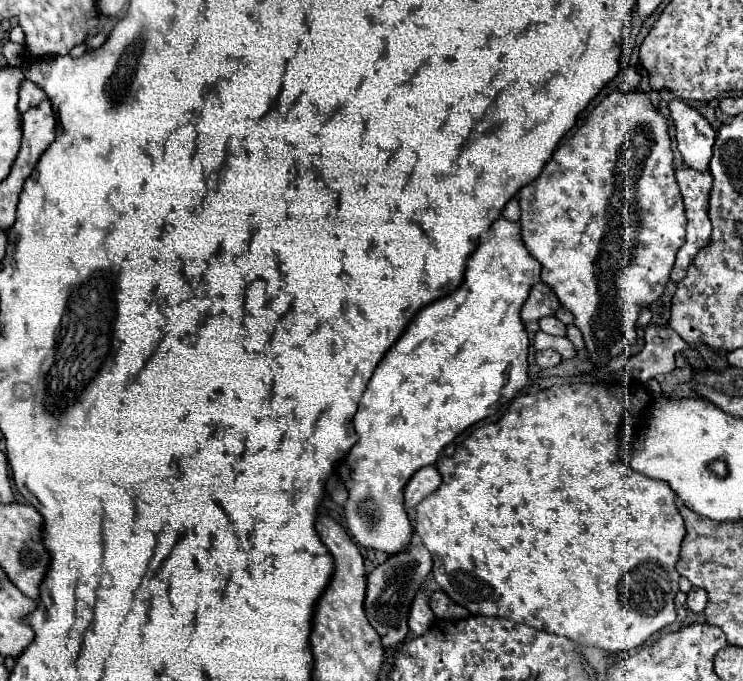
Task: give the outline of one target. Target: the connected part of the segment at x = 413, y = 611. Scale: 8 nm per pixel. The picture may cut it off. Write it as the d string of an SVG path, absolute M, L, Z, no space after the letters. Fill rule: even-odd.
M426 592L418 594L418 598L412 602L412 608L410 608L410 618L408 618L408 626L410 626L410 632L414 636L422 636L434 622L434 614L428 606L428 596Z

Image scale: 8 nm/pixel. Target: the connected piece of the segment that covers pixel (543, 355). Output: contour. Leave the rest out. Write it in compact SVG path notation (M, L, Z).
M542 350L542 352L536 352L536 364L542 370L548 370L548 368L560 364L560 356L554 350Z

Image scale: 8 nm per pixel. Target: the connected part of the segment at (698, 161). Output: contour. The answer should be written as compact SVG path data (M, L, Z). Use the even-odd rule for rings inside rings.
M680 100L670 102L670 118L676 126L678 150L682 152L684 162L698 172L708 170L712 144L716 138L716 132L712 130L708 120Z

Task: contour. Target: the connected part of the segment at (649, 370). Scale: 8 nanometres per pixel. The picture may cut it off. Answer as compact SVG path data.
M648 324L644 328L644 340L644 348L636 356L630 356L626 362L632 376L640 382L648 382L654 376L672 372L676 352L688 350L688 344L678 338L678 334L668 324Z

